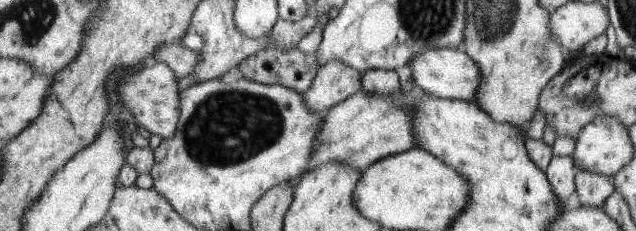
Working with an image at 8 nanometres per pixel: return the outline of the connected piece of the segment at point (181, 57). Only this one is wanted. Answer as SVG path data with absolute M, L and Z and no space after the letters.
M179 42L165 43L152 59L147 59L143 66L152 67L157 63L165 63L175 72L177 78L184 78L194 73L196 63L201 63L199 50L191 50L180 45Z

